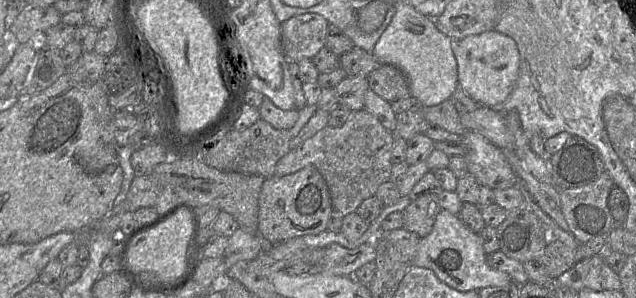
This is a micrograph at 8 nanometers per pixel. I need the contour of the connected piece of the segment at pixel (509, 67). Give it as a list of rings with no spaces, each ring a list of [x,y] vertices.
[[[496,30],[452,41],[457,62],[458,86],[477,104],[496,107],[511,94],[519,74],[519,51],[516,42]]]

